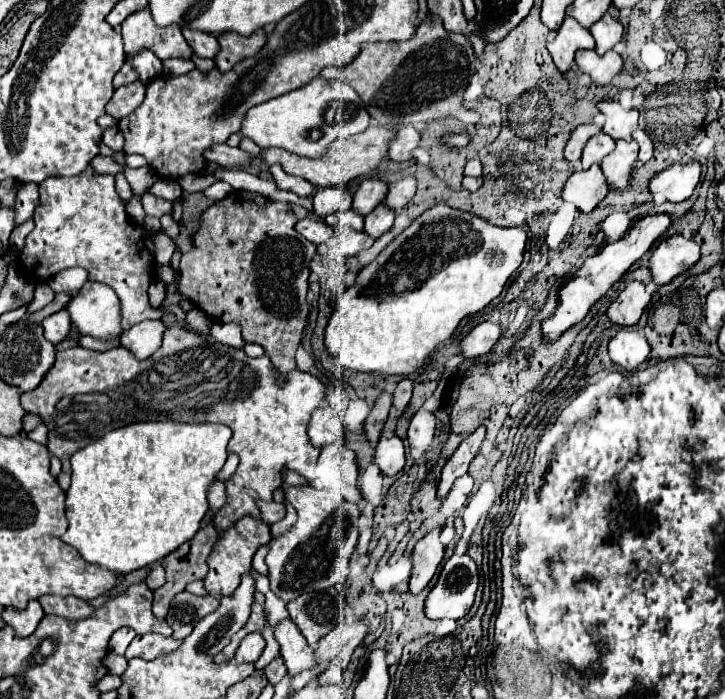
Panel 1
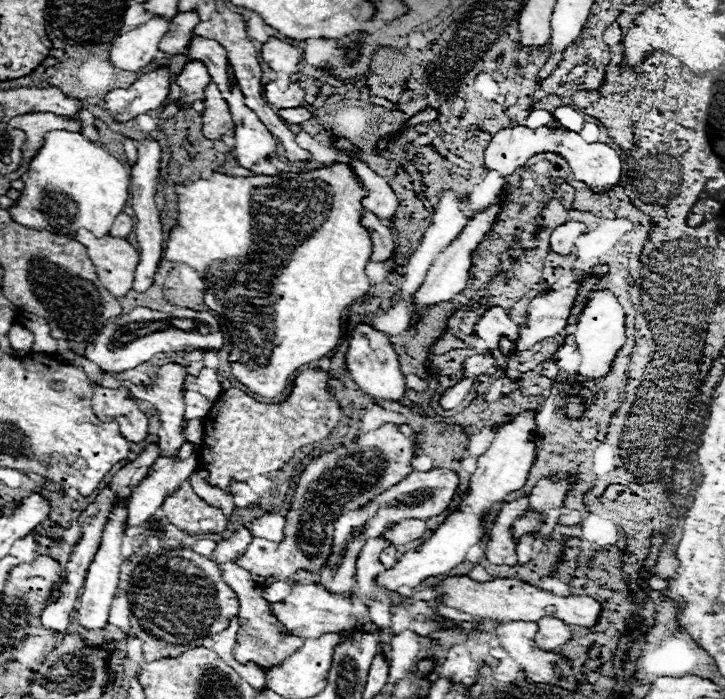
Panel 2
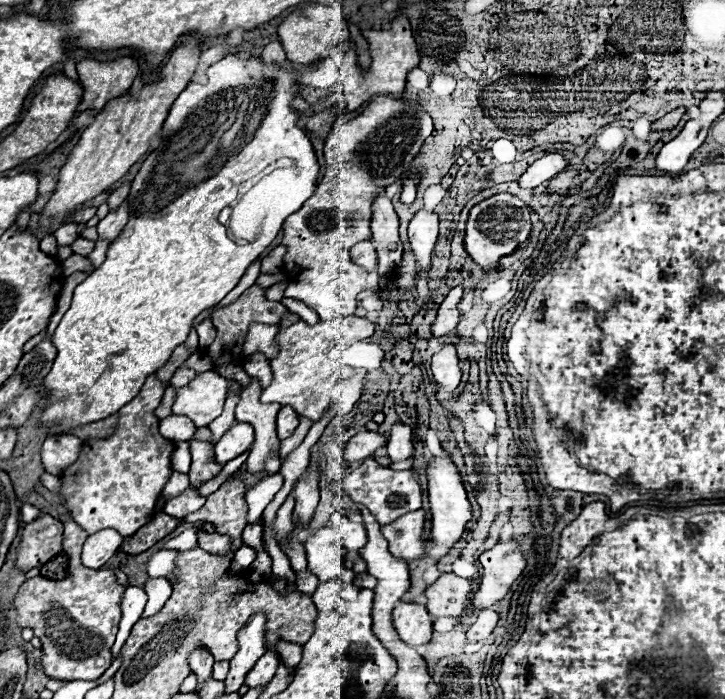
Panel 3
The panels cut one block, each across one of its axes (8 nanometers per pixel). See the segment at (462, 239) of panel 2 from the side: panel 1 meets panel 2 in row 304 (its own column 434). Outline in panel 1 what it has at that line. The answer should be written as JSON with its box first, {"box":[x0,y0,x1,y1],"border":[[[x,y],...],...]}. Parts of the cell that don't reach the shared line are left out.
{"box":[408,408,436,452],"border":[[[420,408],[410,426],[408,426],[408,442],[410,442],[410,448],[418,450],[418,452],[426,452],[428,446],[432,444],[434,440],[434,430],[436,430],[436,418],[432,412]]]}

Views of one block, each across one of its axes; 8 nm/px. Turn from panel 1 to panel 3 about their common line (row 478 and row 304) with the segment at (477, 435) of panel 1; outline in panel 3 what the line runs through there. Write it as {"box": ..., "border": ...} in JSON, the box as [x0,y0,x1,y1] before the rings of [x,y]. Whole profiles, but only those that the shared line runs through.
{"box":[432,286,462,338],"border":[[[462,286],[458,288],[452,288],[448,292],[448,296],[444,298],[444,302],[440,304],[438,308],[438,314],[436,314],[436,320],[432,322],[432,336],[438,338],[438,336],[446,336],[452,328],[456,328],[458,324],[458,318],[460,318],[460,312],[456,308],[456,304],[462,300]]]}

